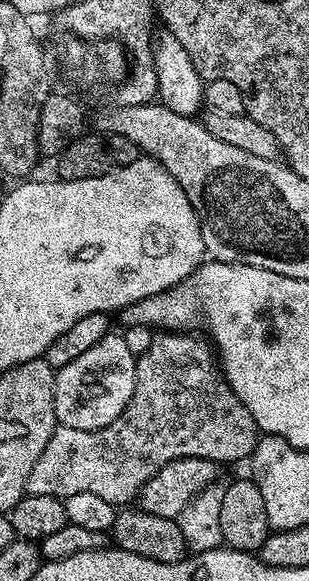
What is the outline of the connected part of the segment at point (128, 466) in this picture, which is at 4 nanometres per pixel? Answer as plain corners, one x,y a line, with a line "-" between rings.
158,333
154,340
146,347
146,352
137,356
134,364
134,392
128,401
128,405
120,413
120,417
116,417
116,421
112,421
108,425
104,425
100,429
72,429
71,427
55,426
52,437
48,441
48,445
44,445
44,453
40,453
40,457
36,461
36,465
32,465
32,473
28,477
27,492
31,495
47,495
48,497
56,497
65,501
68,497
72,497
72,493
96,493
96,497
104,497
104,501
115,505
126,505
130,498
137,496
141,492
143,485
149,481
154,474
160,469
164,469
164,465
168,465
168,461
176,461
184,457
200,457
201,459
210,459
213,463
225,465
225,463
238,463
249,460
253,455
256,445
260,438
260,432
256,421
252,417
252,413
248,413
248,409
244,405
244,401
240,401
240,397
234,395
226,376
222,374
219,360
216,358
215,352
212,350
211,344
205,338
201,339
198,335
190,335
194,333

